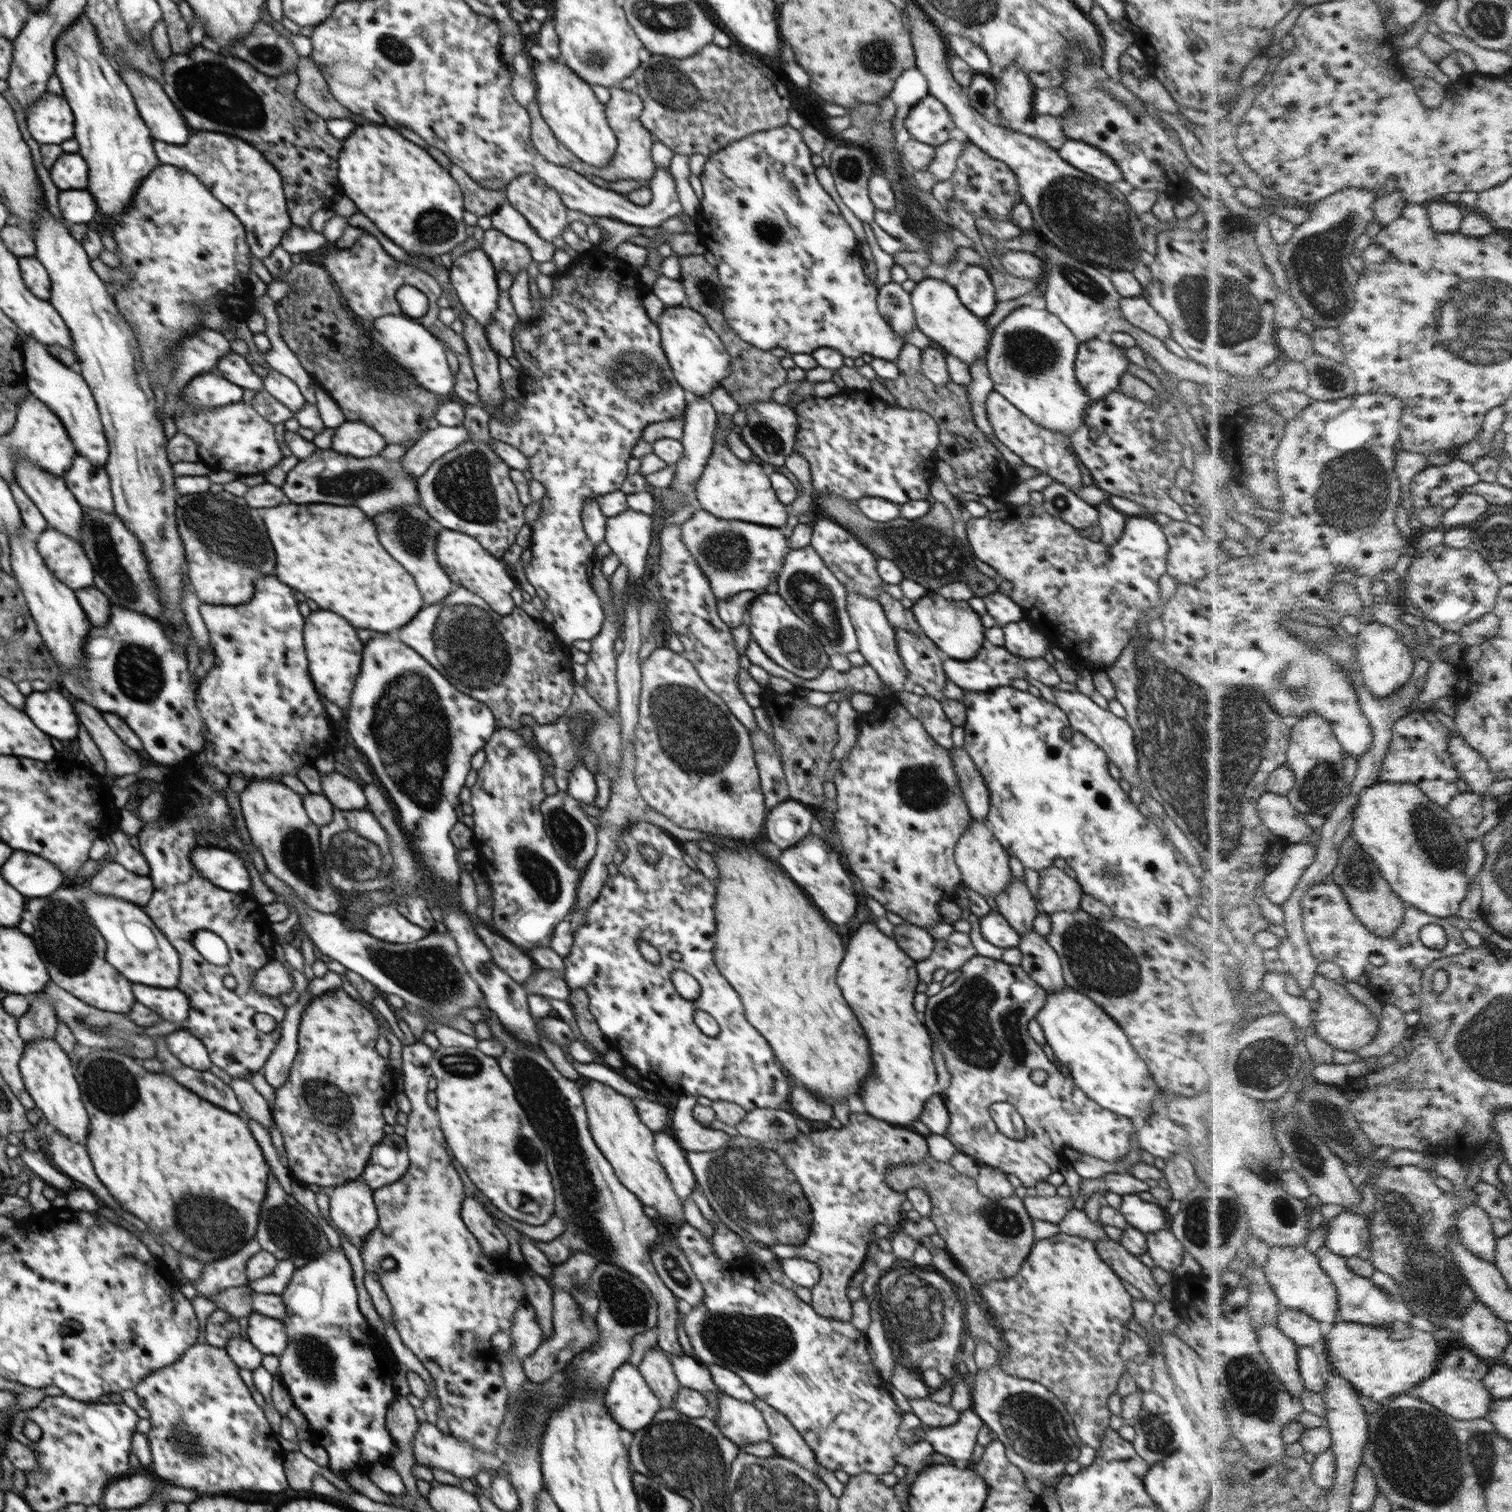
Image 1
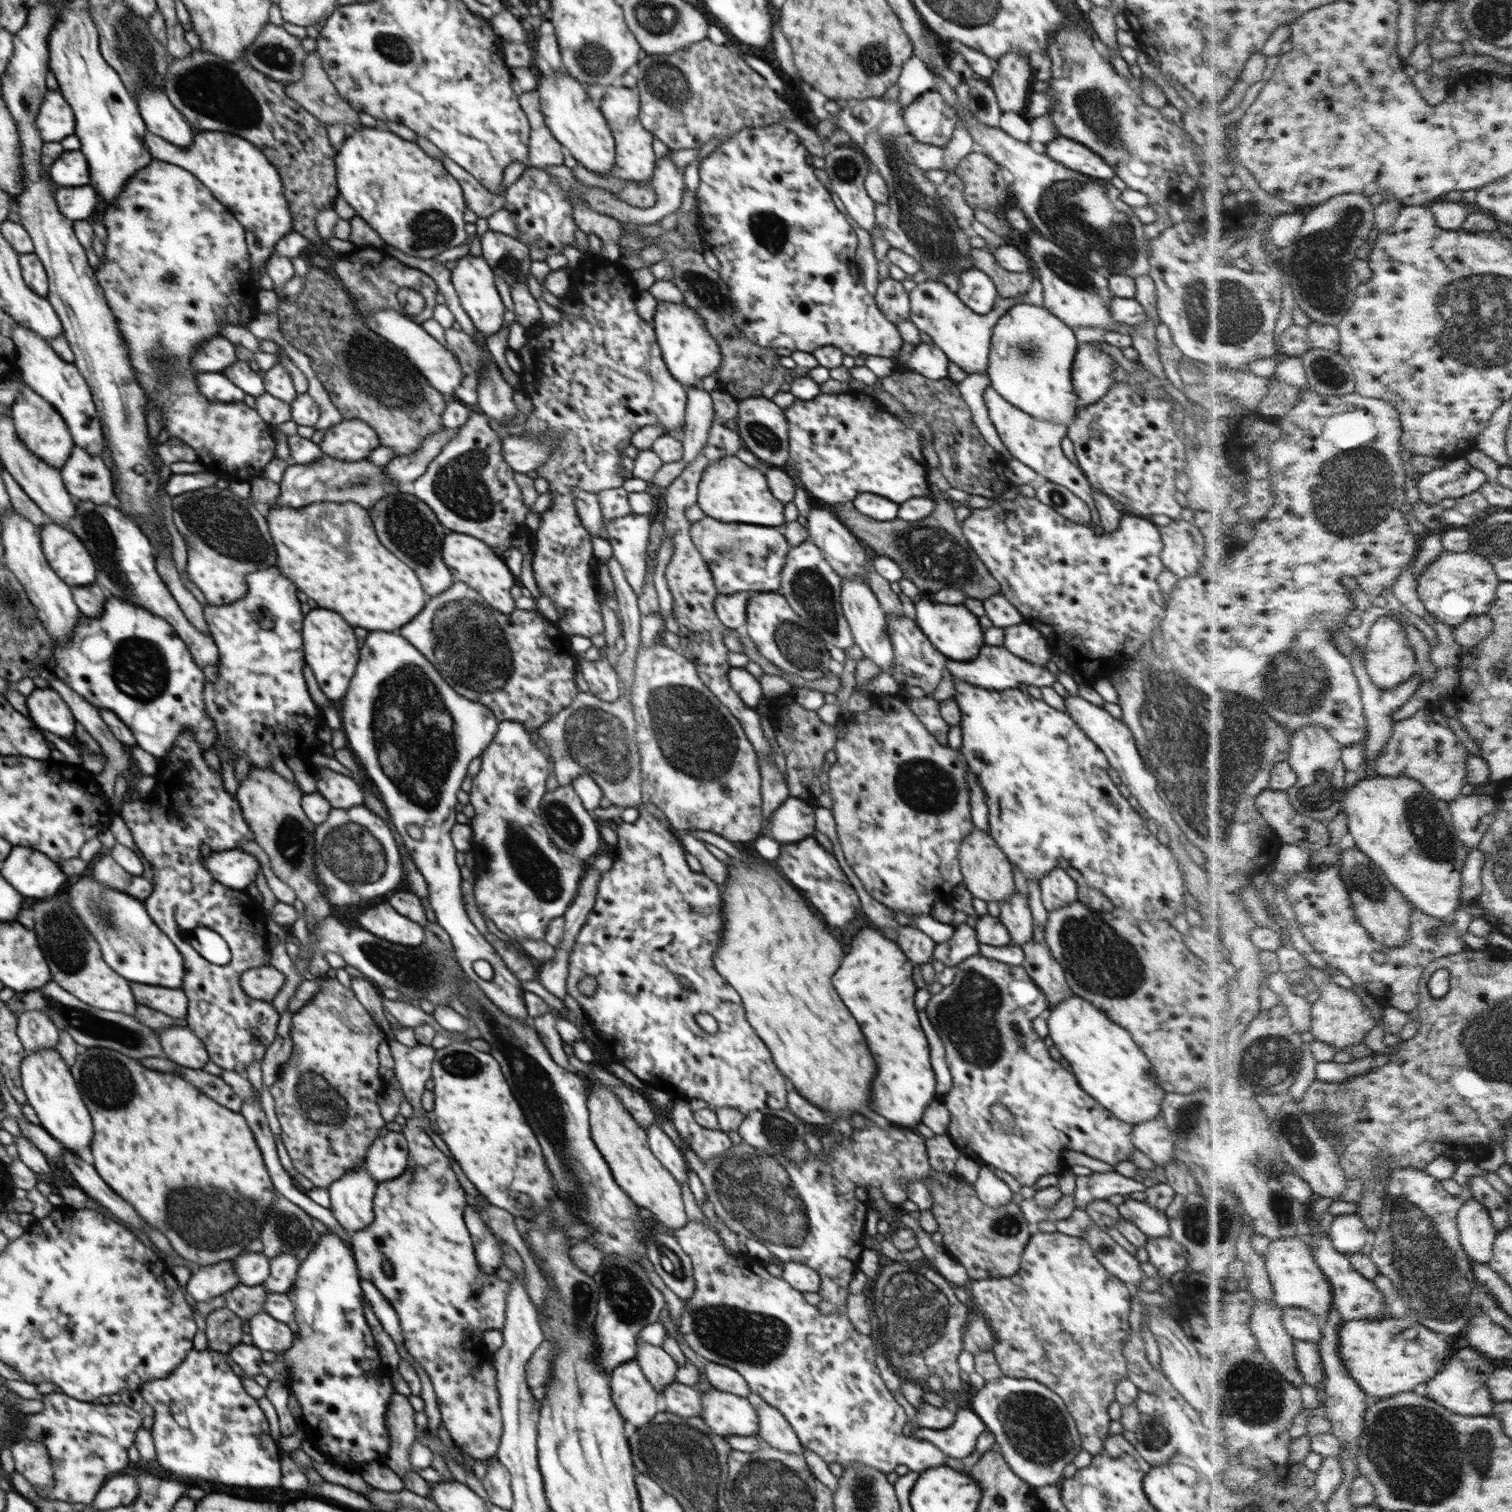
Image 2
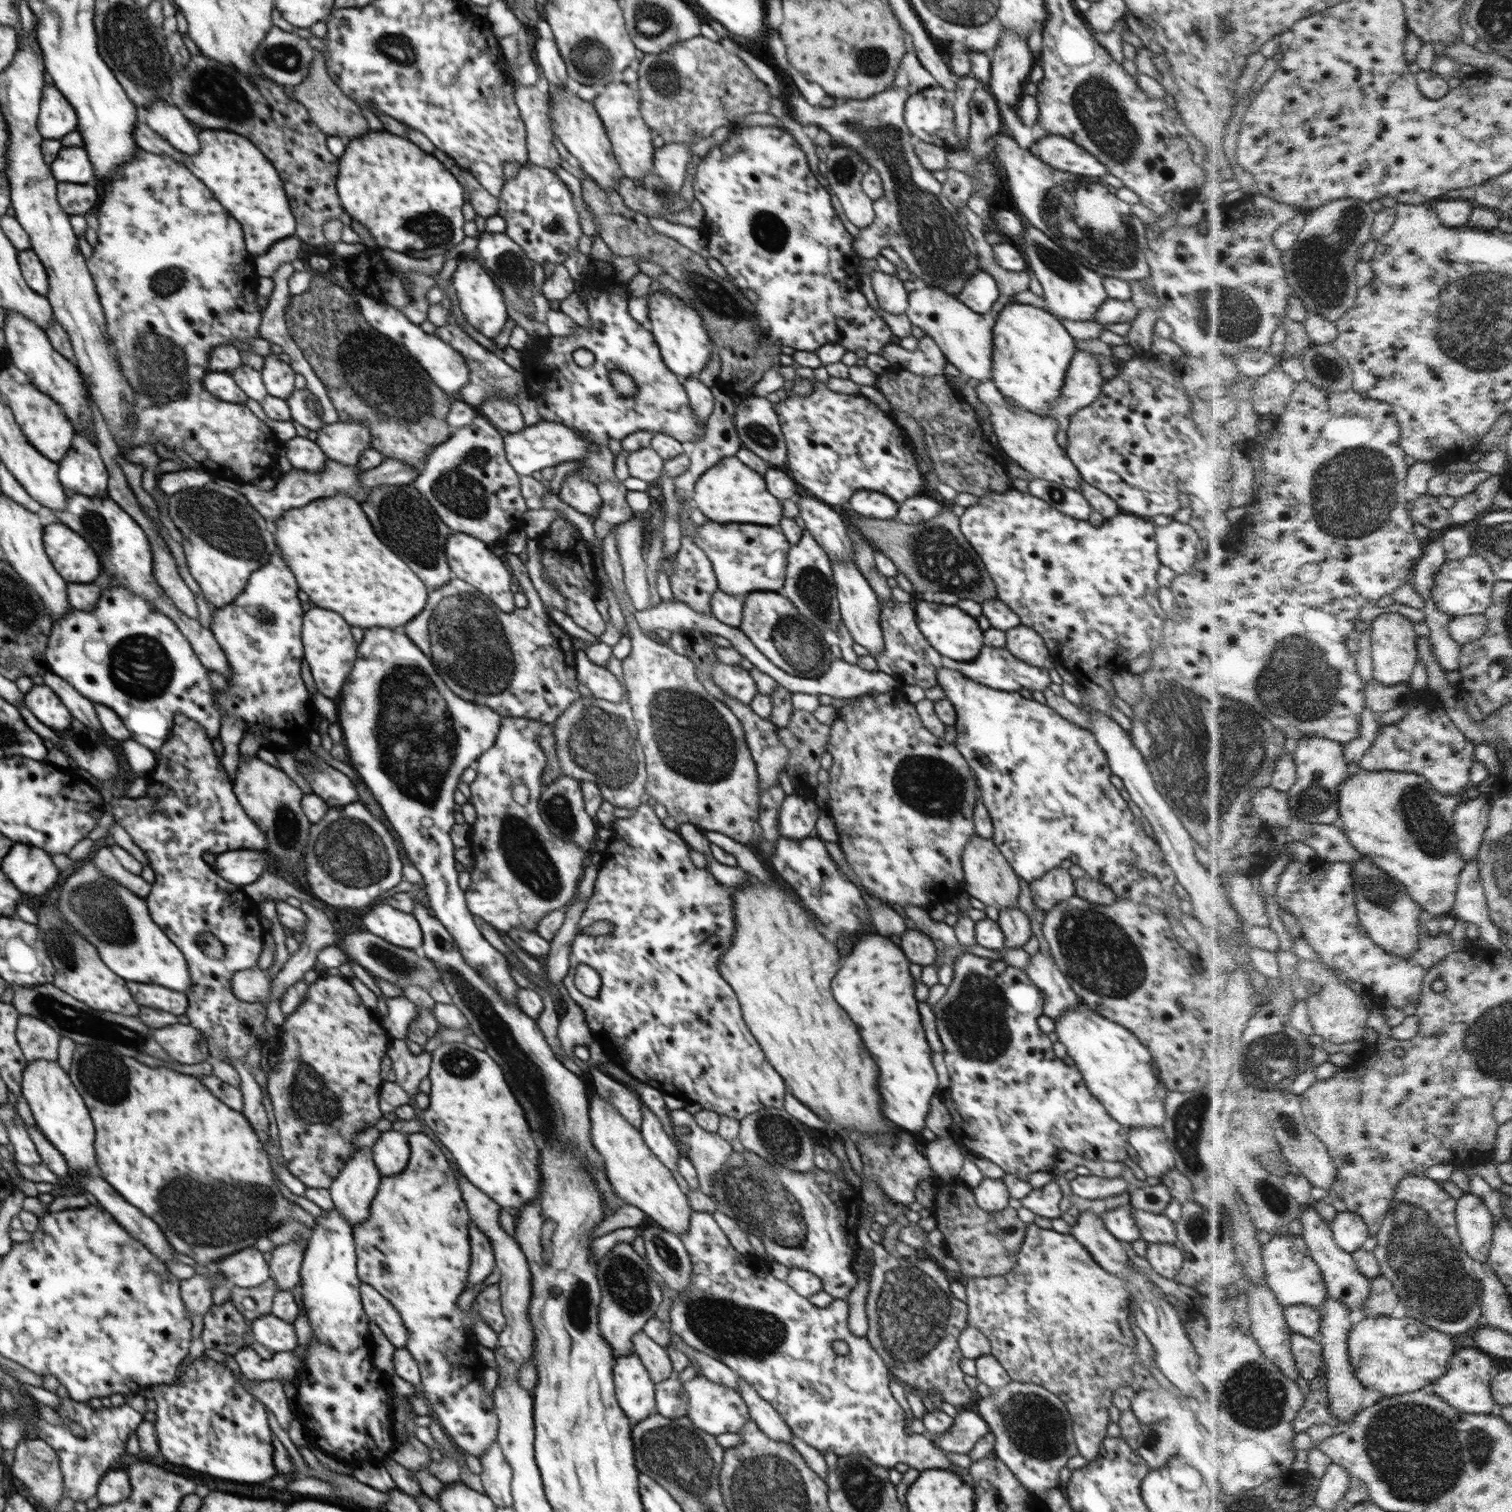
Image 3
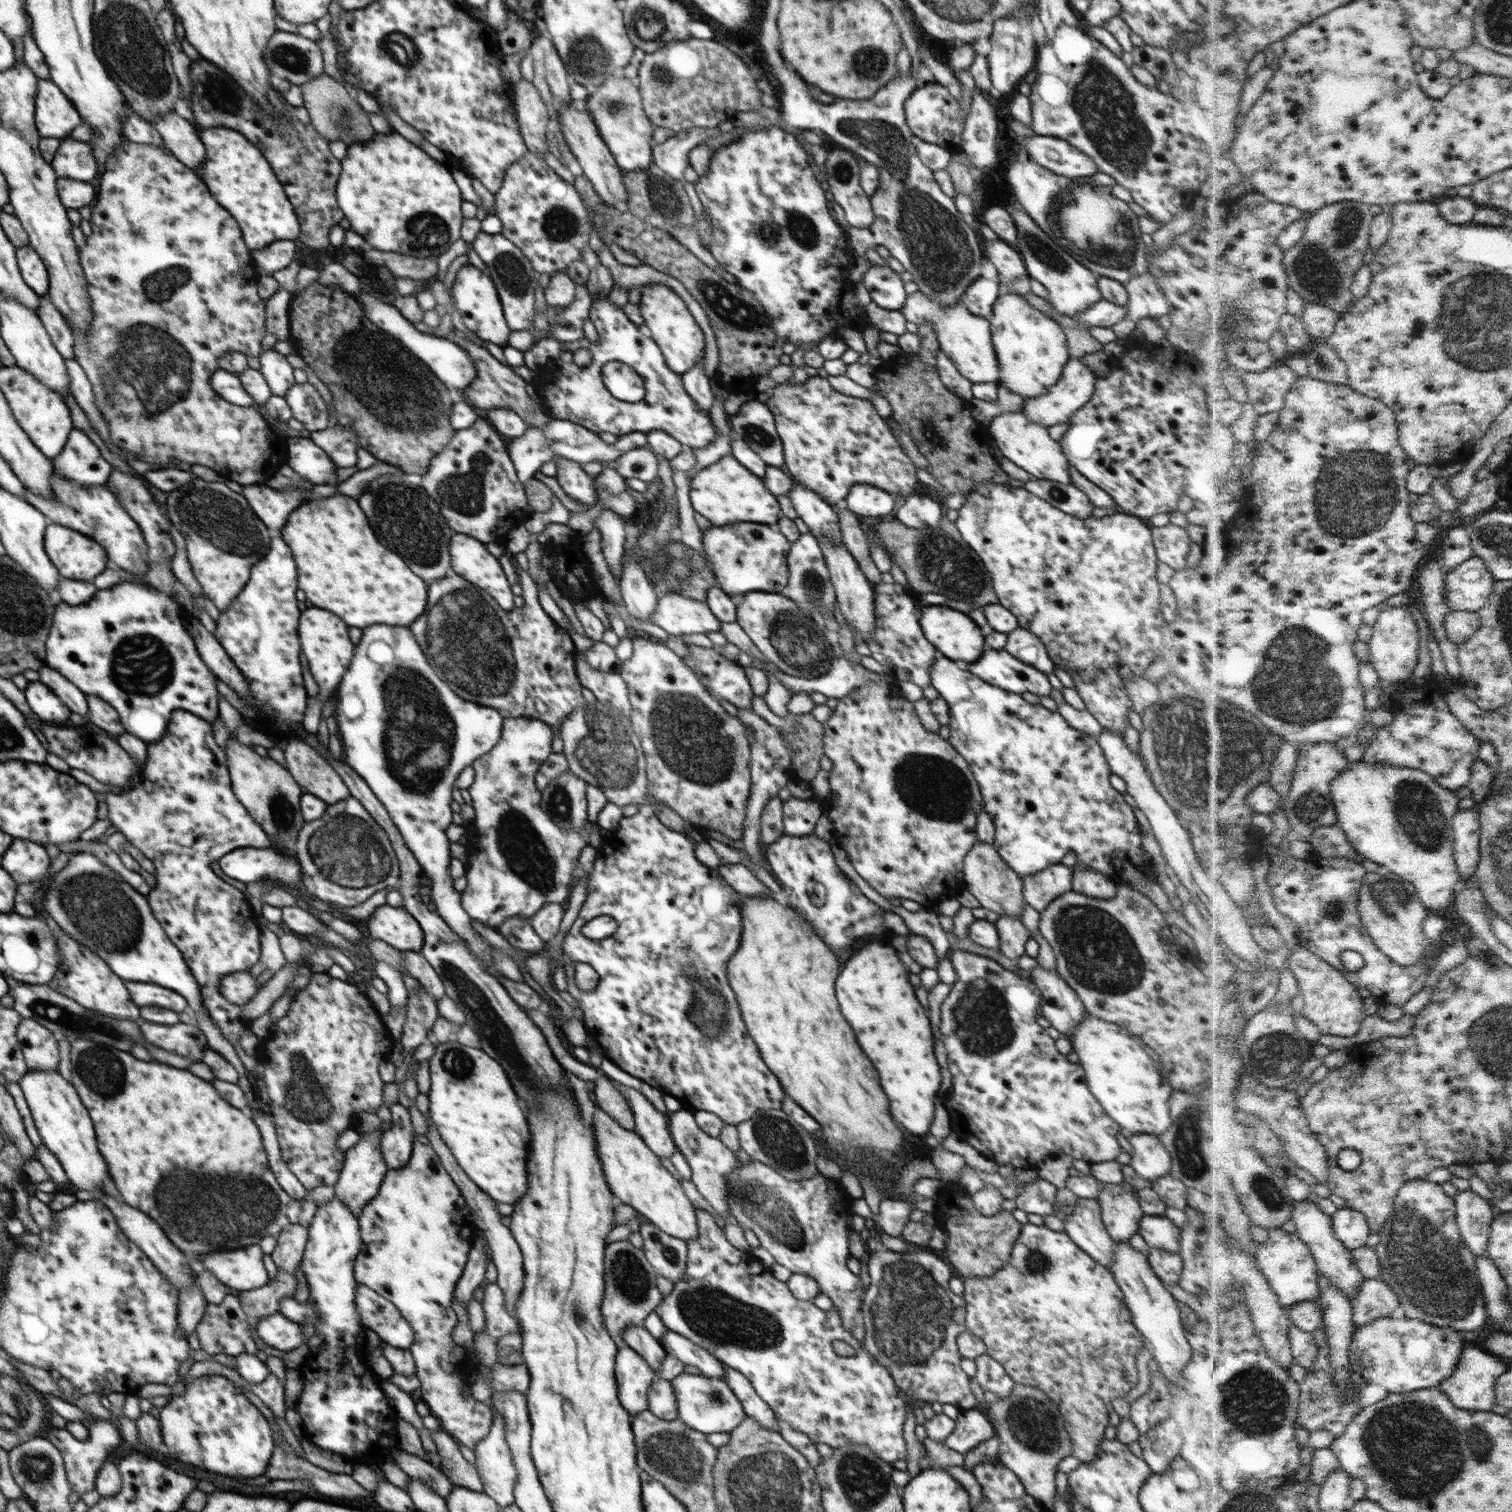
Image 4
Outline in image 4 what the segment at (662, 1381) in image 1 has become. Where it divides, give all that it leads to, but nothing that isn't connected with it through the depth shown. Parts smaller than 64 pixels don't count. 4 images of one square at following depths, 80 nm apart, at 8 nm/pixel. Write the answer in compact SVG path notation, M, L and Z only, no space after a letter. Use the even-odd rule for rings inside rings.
M642 1323L627 1326L623 1330L622 1336L626 1344L646 1360L656 1376L663 1360L668 1355L661 1345L661 1342L656 1340L650 1332L643 1327Z

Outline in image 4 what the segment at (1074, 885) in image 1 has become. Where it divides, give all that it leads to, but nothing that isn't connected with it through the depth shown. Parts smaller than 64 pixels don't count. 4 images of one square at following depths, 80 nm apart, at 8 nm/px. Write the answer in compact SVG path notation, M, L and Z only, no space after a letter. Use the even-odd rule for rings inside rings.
M1051 864L1036 874L1022 877L1023 897L1032 908L1042 912L1059 896L1073 890L1073 869L1063 865Z

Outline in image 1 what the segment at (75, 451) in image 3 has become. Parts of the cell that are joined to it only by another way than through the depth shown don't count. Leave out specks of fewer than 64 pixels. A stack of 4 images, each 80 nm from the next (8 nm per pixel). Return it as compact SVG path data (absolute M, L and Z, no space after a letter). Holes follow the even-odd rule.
M76 454L72 467L63 478L75 500L83 508L115 513L110 478L105 467L96 467Z

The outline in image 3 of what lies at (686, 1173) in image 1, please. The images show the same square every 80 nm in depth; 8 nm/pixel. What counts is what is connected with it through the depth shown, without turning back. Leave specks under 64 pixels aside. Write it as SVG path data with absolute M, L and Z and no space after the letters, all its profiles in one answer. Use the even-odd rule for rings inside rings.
M644 1103L641 1111L643 1112L643 1123L639 1129L644 1137L644 1142L656 1155L656 1158L677 1176L680 1152L678 1152L676 1144L664 1131L658 1117Z

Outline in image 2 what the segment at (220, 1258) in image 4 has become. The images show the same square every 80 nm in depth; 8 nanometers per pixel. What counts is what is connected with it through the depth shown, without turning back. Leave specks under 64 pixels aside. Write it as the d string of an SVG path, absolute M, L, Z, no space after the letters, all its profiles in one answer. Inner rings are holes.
M244 1252L233 1261L240 1283L246 1286L262 1286L271 1271L271 1260L263 1252Z

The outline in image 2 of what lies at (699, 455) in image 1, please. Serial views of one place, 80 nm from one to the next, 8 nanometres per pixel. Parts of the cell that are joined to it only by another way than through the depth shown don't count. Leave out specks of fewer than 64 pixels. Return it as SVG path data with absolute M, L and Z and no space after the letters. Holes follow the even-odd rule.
M702 386L687 389L687 405L685 408L685 425L683 428L683 460L686 466L698 459L702 449L706 447L708 434L714 420L713 402L710 393Z

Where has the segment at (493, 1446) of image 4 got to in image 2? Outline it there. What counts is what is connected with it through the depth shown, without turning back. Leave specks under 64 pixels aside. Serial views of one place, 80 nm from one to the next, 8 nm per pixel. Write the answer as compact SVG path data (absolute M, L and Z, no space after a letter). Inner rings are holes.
M496 1456L483 1462L487 1472L483 1480L483 1486L490 1502L500 1508L510 1510L514 1504L514 1497L509 1471L498 1461Z

